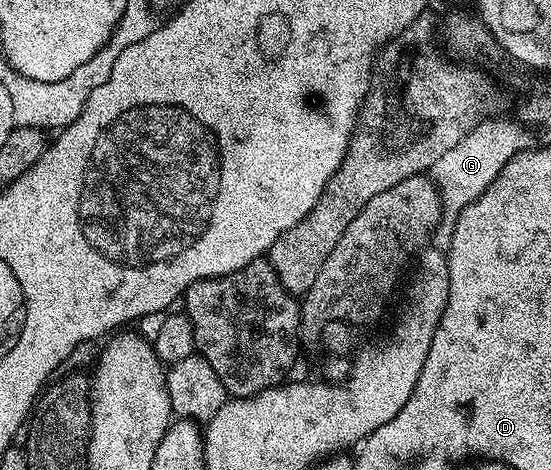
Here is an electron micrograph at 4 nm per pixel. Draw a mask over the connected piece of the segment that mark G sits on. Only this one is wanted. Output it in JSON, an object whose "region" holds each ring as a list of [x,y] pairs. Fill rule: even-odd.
{"region":[[[488,118],[482,120],[474,130],[465,134],[453,150],[445,150],[441,158],[431,167],[430,177],[435,181],[439,197],[443,203],[443,218],[439,221],[433,233],[433,247],[441,253],[446,254],[453,238],[453,226],[457,218],[467,206],[481,194],[505,170],[505,166],[515,157],[518,152],[524,151],[532,143],[533,136],[522,124],[511,120],[499,120],[500,118]]]}

